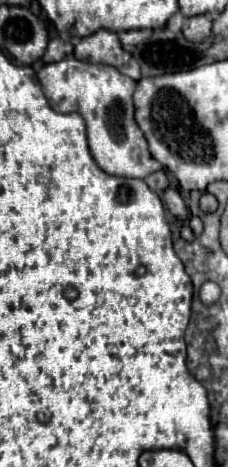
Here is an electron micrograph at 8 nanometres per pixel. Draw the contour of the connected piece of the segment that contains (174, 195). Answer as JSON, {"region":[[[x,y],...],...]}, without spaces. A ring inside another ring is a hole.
{"region":[[[166,188],[166,190],[164,190],[164,196],[162,196],[162,202],[166,204],[166,208],[168,208],[178,220],[186,220],[188,212],[186,212],[184,200],[182,200],[182,196],[180,196],[178,190],[174,190],[174,188]]]}

